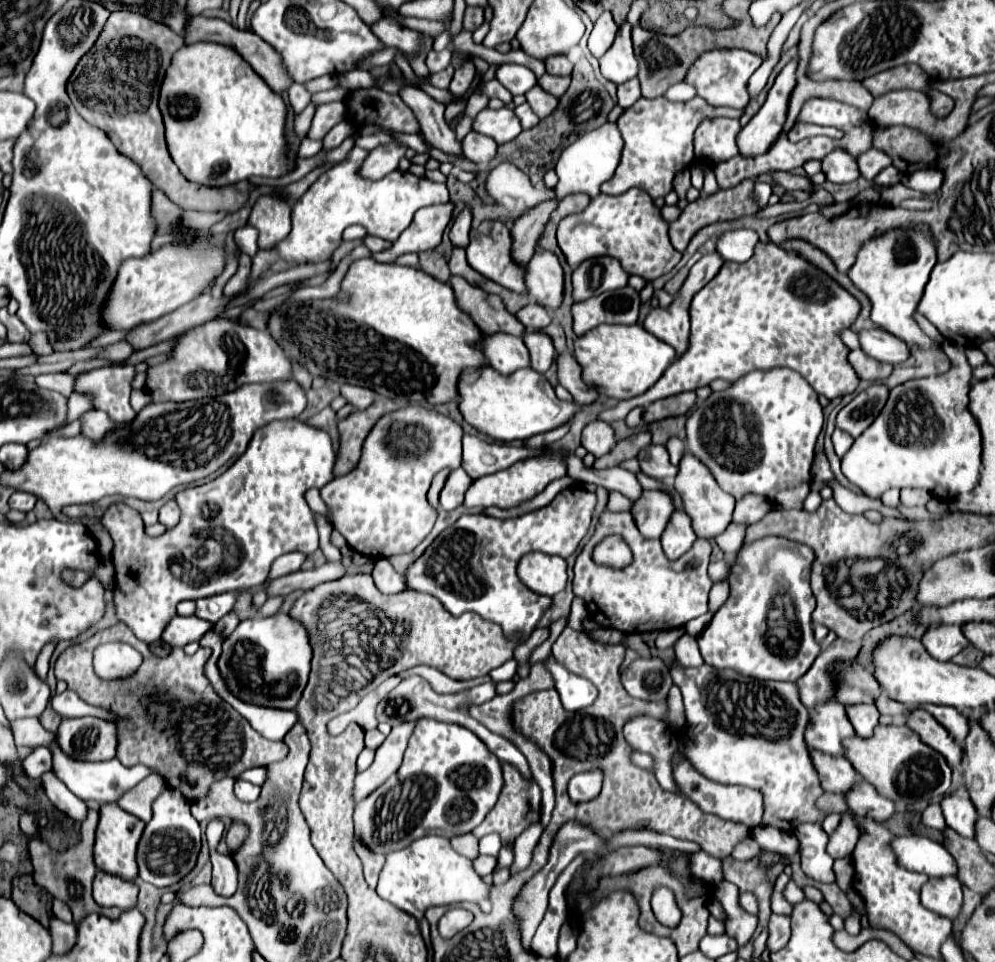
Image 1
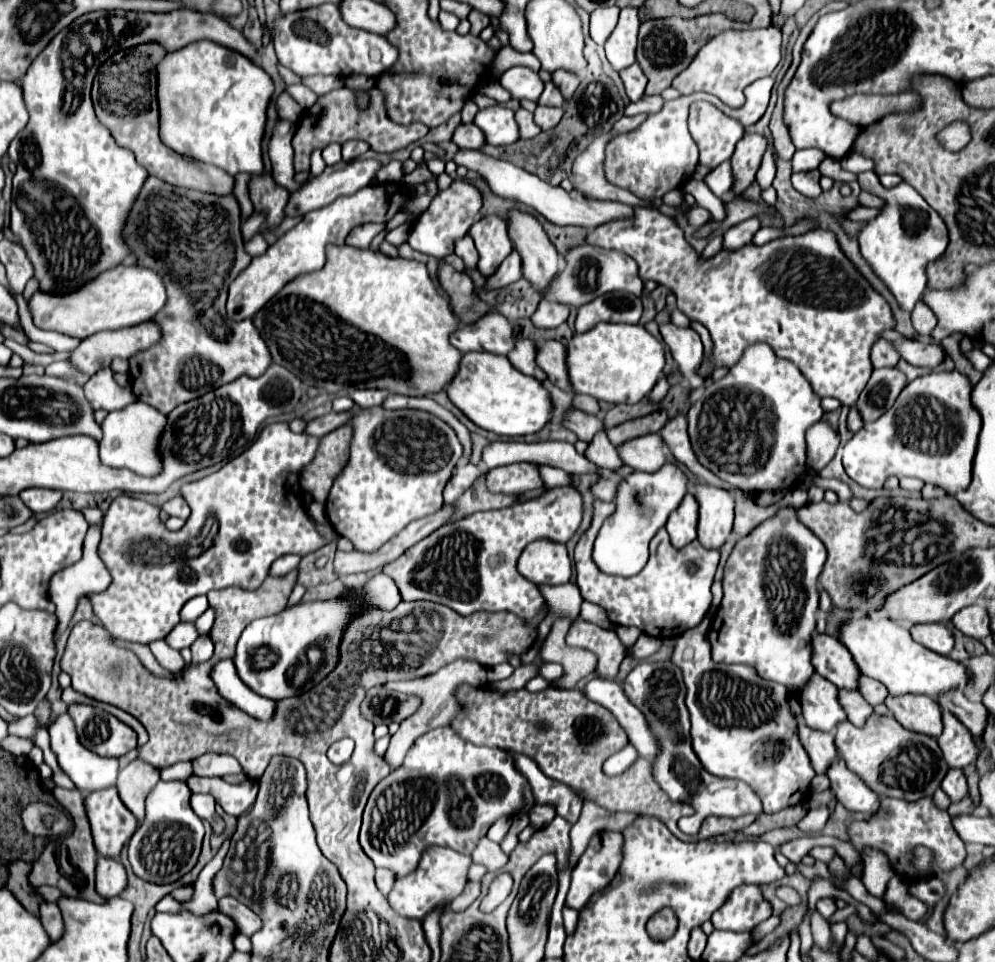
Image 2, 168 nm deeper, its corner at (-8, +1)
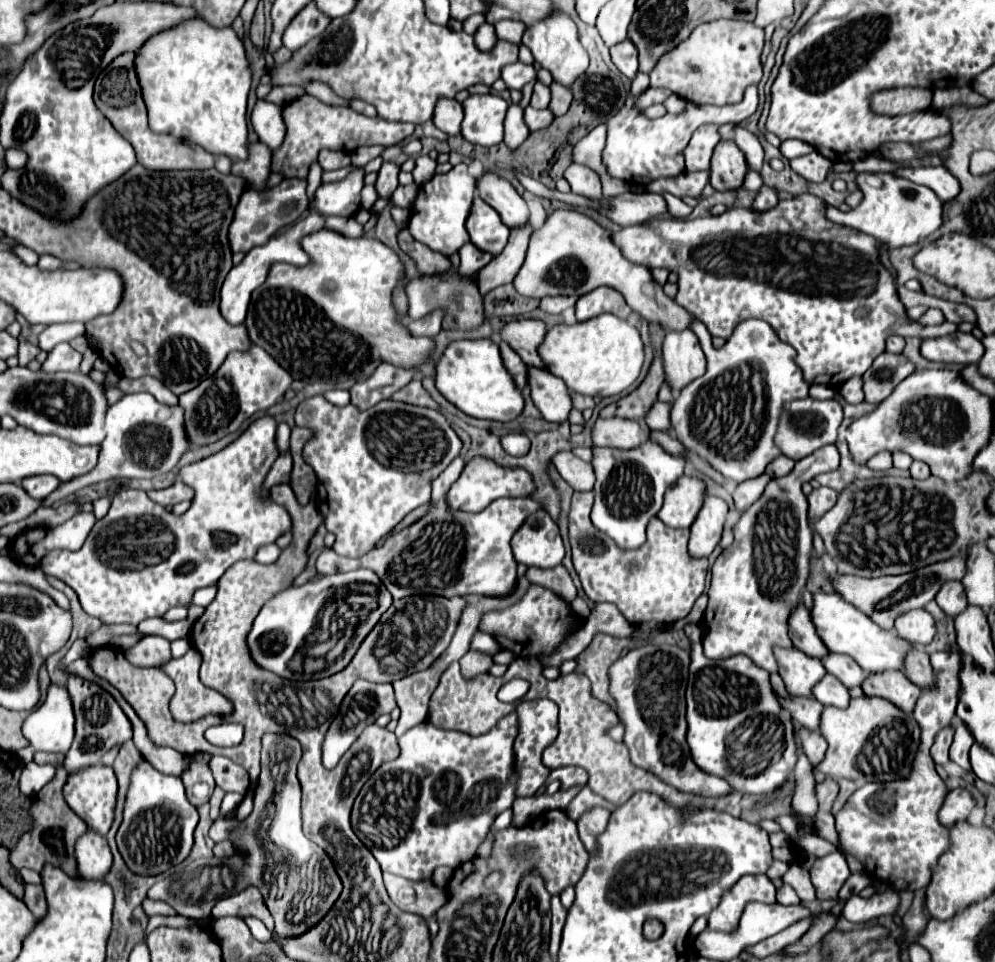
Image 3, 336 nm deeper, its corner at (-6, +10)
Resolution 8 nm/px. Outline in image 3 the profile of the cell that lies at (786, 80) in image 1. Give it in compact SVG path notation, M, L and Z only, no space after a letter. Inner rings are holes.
M721 140L711 160L711 186L719 192L741 188L747 174L745 154L733 140Z

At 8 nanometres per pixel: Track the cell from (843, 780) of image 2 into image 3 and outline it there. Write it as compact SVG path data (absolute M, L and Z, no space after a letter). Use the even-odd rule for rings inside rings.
M799 730L799 736L801 736L805 754L809 756L811 764L813 764L813 766L819 766L821 760L825 760L825 750L827 750L827 742L825 742L825 738L821 736L821 732L809 734L809 730Z

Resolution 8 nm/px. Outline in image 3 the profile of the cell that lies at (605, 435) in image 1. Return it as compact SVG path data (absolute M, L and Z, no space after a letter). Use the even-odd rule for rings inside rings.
M529 368L529 384L531 384L531 398L545 420L557 424L569 420L573 400L561 378L553 376L547 370Z

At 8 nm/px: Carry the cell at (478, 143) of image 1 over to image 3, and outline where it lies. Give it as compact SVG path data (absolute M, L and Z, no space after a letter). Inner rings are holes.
M441 98L441 102L437 102L437 114L433 114L433 122L439 130L443 130L449 136L461 134L463 106L457 100Z

